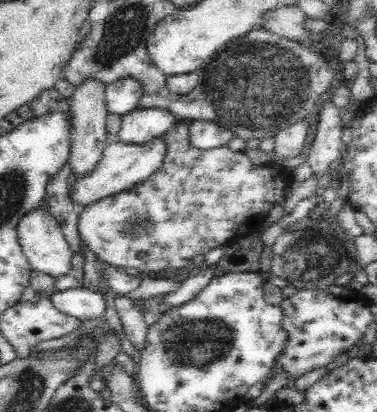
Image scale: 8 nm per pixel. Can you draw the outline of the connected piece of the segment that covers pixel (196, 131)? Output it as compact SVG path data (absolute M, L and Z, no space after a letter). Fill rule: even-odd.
M204 120L188 121L189 140L198 150L216 149L232 139L232 132L222 126Z

